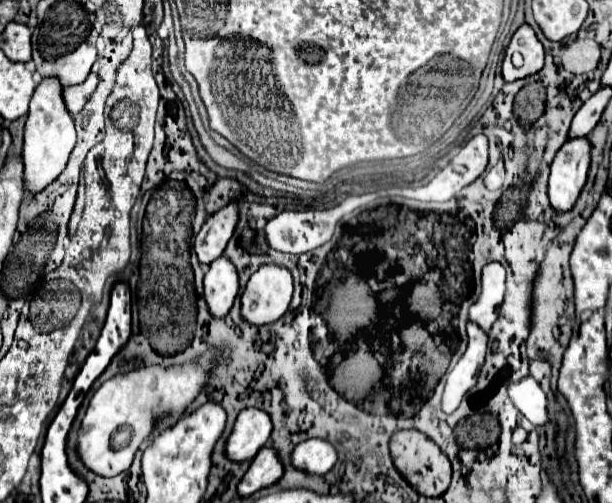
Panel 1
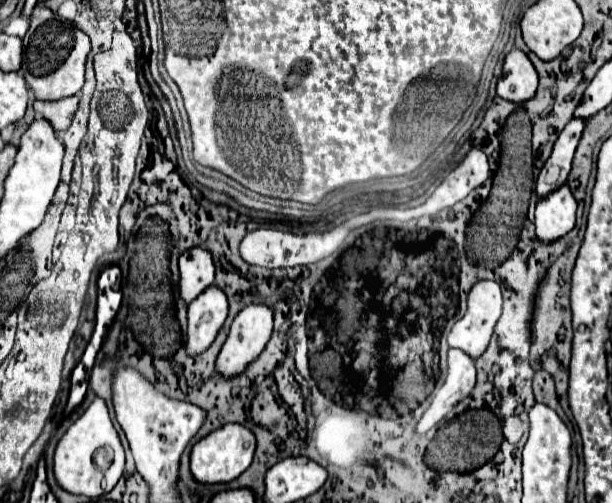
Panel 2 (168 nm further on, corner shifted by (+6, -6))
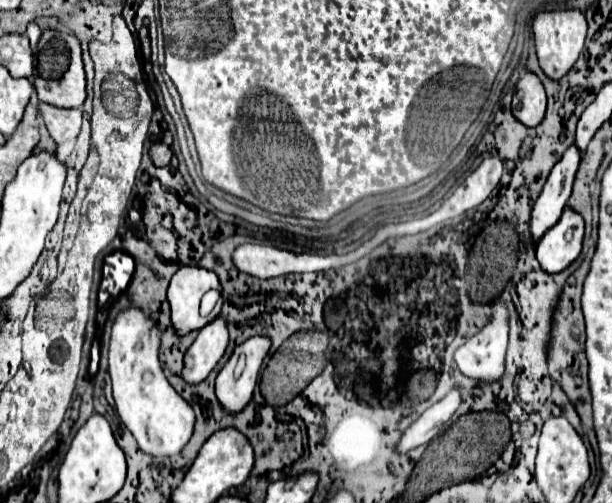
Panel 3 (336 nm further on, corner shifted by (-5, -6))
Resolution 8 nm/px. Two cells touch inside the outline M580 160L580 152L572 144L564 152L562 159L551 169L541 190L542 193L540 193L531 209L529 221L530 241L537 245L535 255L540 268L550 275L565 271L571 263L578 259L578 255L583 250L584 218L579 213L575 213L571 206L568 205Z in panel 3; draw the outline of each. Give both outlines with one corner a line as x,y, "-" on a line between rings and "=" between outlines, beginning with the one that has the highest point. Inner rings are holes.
572,144
551,169
542,193
531,209
529,231
532,243
538,244
545,233
558,223
564,208
569,204
580,160
580,152
=
567,205
558,223
536,244
535,255
542,271
555,275
574,263
583,250
584,232
584,218

